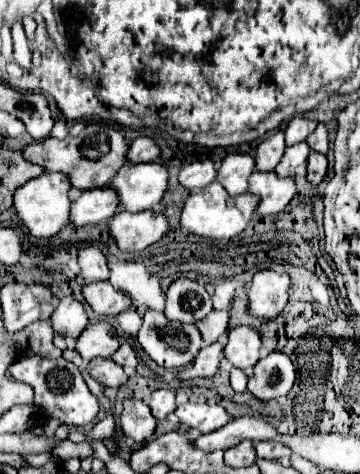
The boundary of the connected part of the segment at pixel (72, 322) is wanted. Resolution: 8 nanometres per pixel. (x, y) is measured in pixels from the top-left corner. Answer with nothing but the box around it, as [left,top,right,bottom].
[49,298,89,338]

